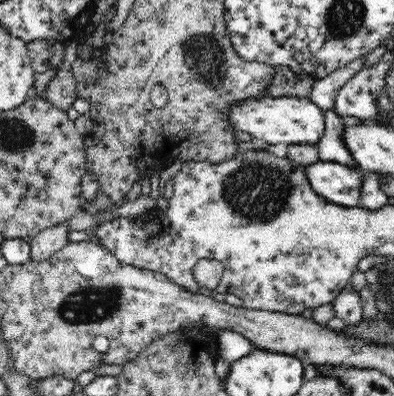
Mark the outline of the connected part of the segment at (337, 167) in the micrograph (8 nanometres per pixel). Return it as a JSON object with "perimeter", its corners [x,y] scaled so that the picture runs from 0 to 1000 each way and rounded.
{"perimeter":[[[815,402],[774,427],[784,465],[805,492],[878,525],[911,520],[914,482],[929,439],[914,422]]]}

